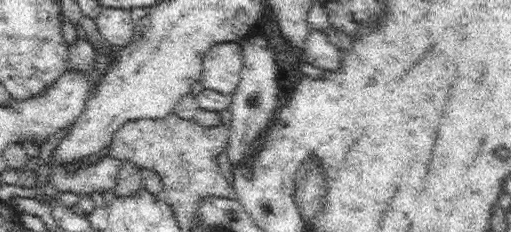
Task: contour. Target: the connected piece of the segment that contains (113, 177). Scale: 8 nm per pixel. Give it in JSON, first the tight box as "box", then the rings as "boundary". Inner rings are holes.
{"box":[50,155,121,193],"boundary":[[[109,155],[73,172],[66,172],[63,166],[56,166],[50,182],[60,193],[112,193],[120,177],[121,164]]]}

